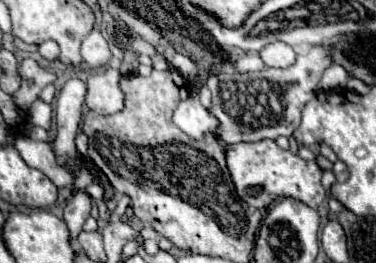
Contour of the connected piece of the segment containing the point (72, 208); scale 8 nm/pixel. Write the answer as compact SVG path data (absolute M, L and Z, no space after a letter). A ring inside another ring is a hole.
M75 191L73 201L69 201L63 209L63 221L69 227L69 243L75 243L79 233L83 231L83 223L91 213L91 197L81 191Z

